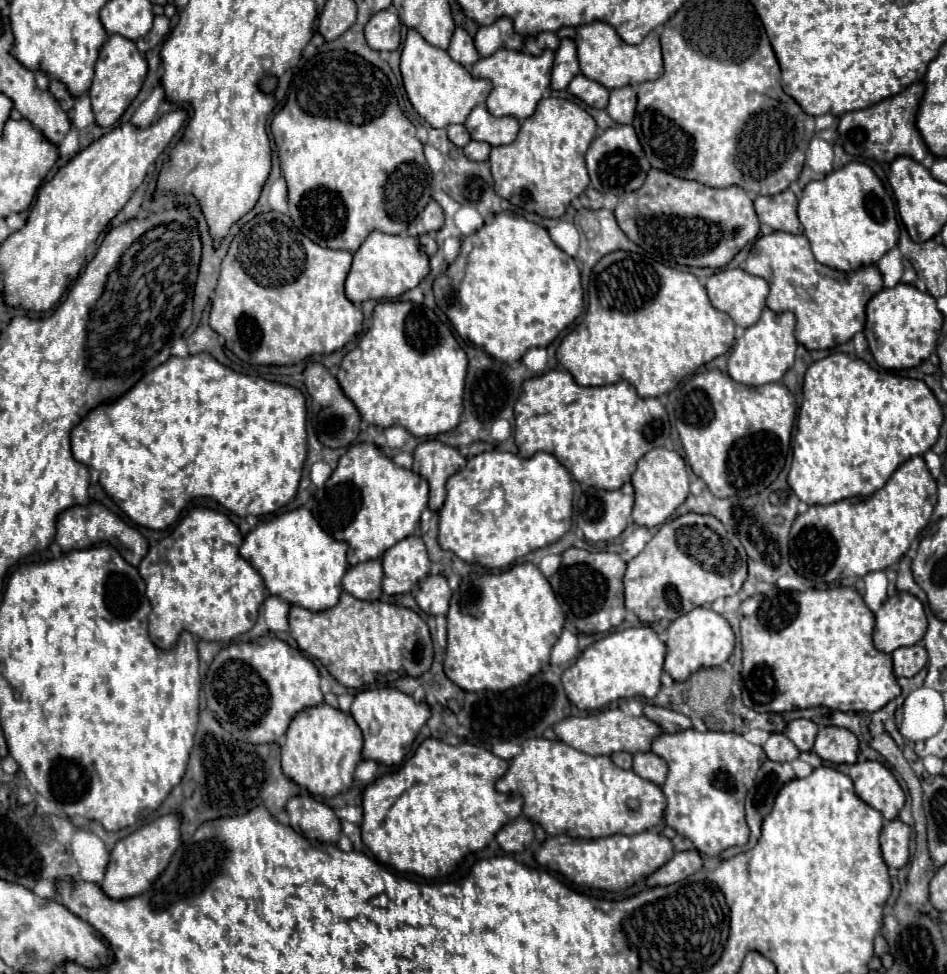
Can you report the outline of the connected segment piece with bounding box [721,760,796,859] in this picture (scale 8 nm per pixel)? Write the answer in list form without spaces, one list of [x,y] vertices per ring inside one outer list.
[[[766,760],[762,764],[762,768],[758,770],[758,776],[754,780],[754,788],[746,796],[746,822],[750,826],[750,840],[744,847],[732,847],[724,850],[721,853],[722,858],[726,859],[754,847],[762,832],[764,816],[768,816],[768,812],[772,812],[776,792],[780,792],[780,788],[784,784],[788,784],[788,780],[794,780],[794,778],[796,778],[796,774],[788,762]]]

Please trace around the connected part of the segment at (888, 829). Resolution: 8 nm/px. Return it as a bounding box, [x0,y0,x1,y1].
[880,818,910,868]

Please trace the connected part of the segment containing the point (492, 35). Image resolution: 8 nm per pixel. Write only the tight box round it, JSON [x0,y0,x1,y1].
[474,18,524,56]

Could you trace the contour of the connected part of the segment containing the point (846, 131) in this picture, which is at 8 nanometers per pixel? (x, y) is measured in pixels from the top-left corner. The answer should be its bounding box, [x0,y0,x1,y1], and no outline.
[838,82,928,162]

